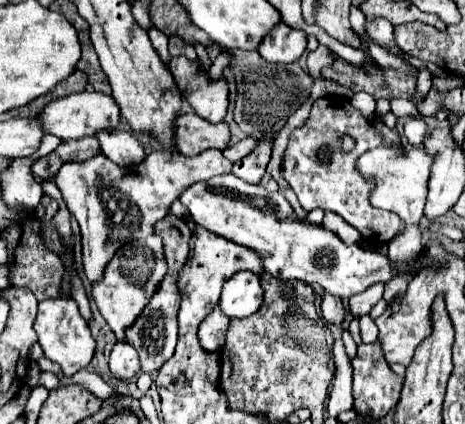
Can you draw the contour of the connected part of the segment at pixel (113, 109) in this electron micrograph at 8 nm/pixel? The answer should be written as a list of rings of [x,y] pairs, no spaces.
[[[80,92],[80,94],[70,94],[64,98],[52,100],[38,114],[38,118],[42,120],[42,130],[62,140],[94,136],[98,130],[112,130],[118,126],[118,116],[120,116],[118,104],[114,102],[112,96],[106,96],[102,92]]]

